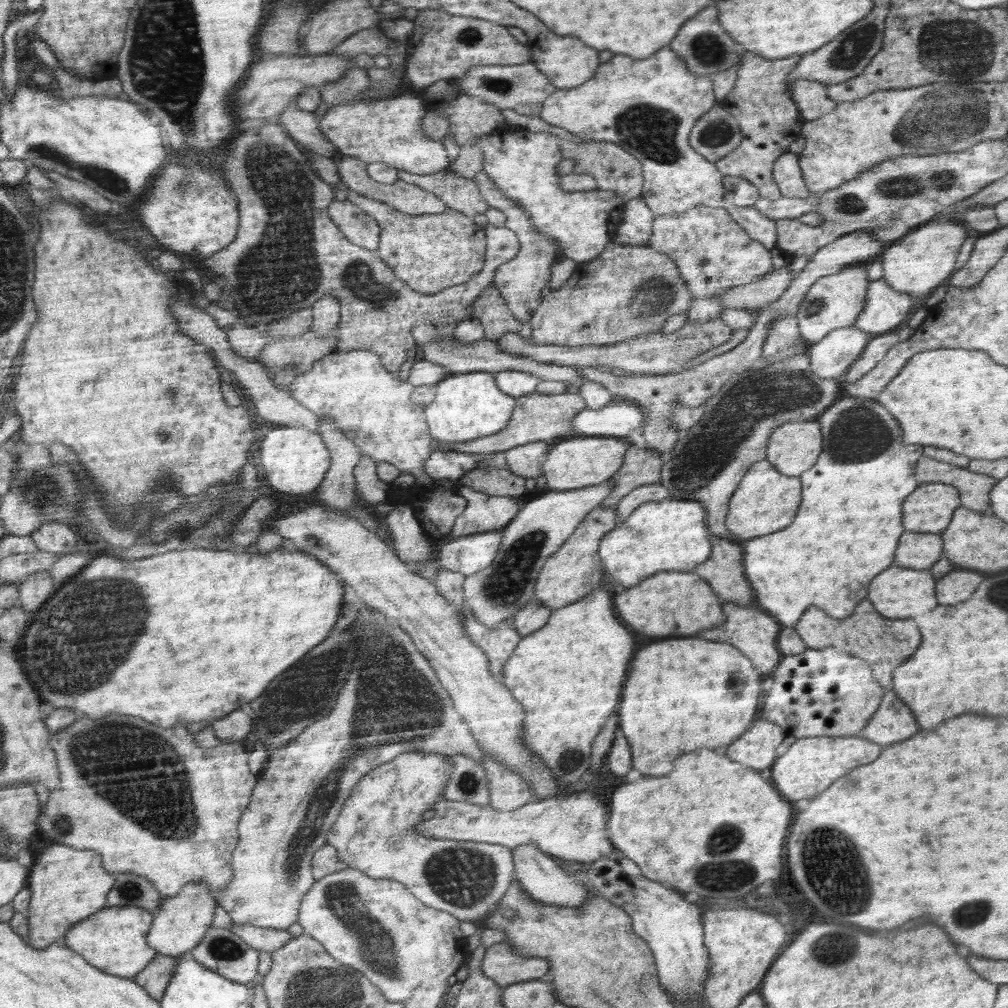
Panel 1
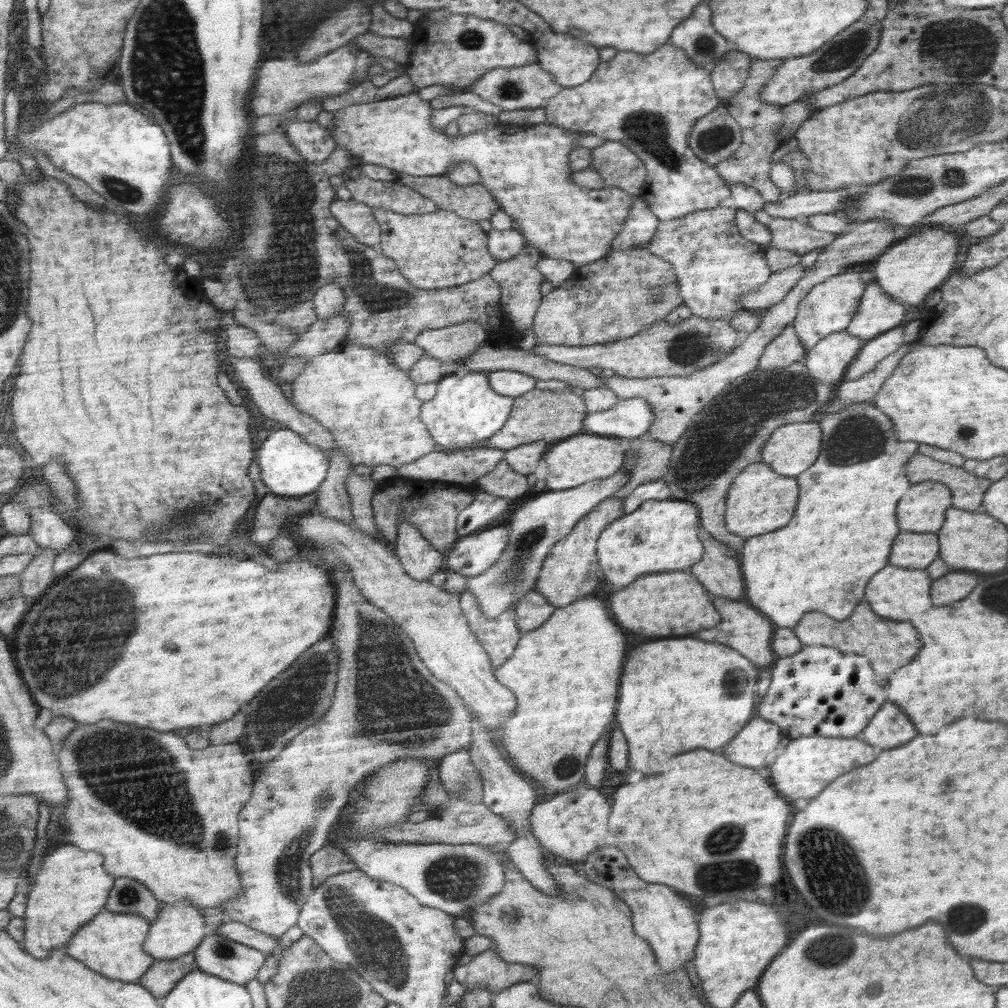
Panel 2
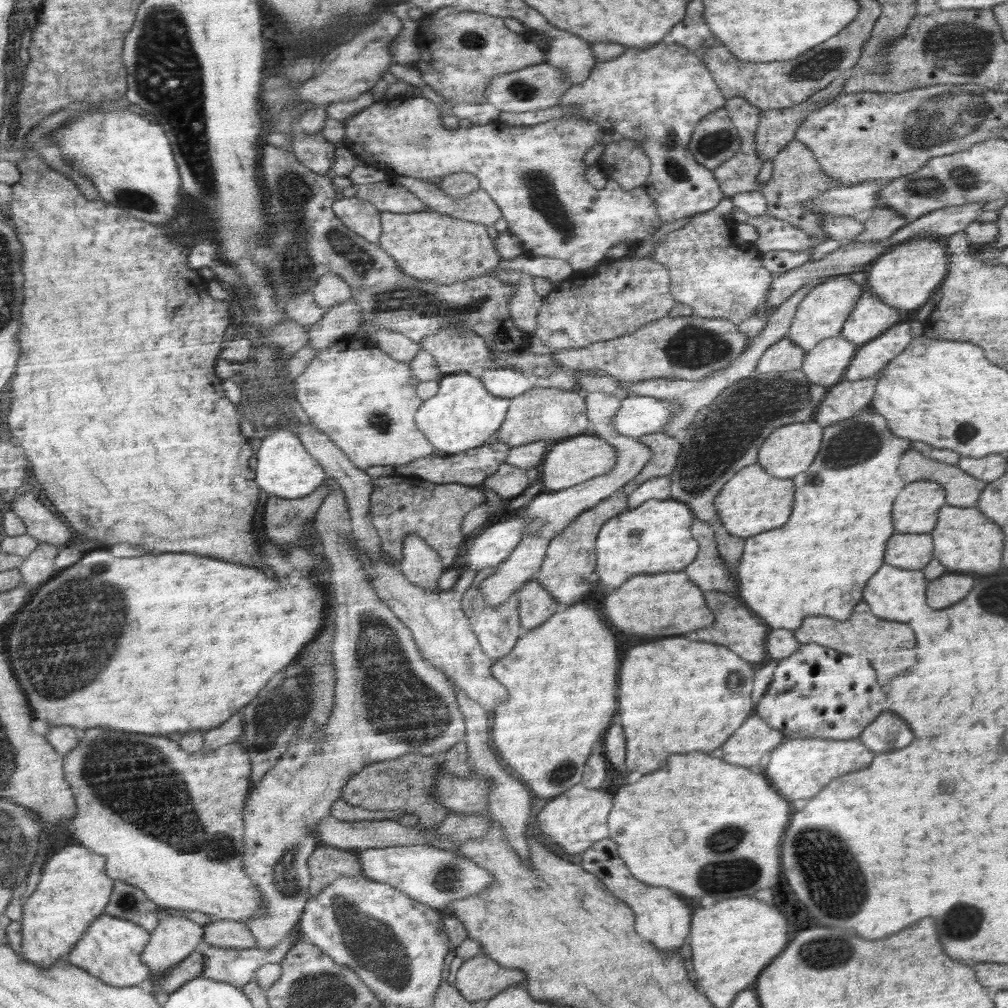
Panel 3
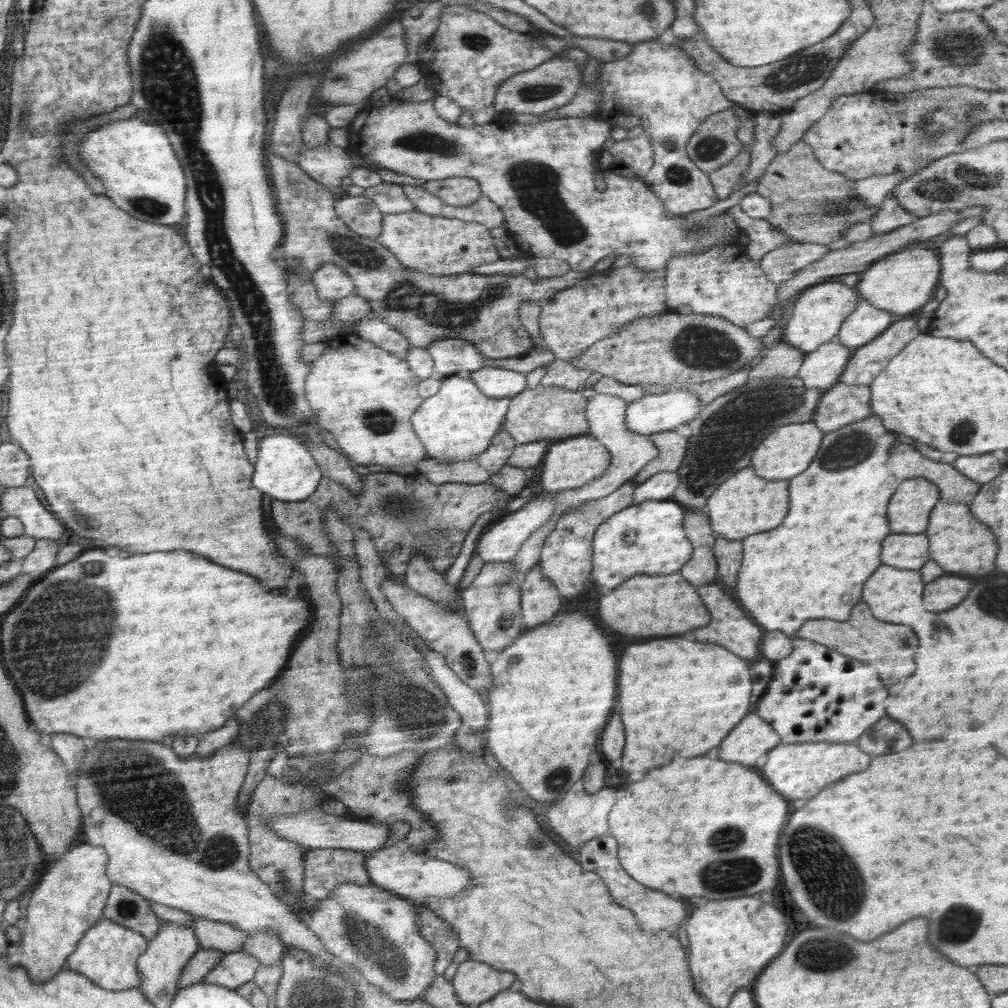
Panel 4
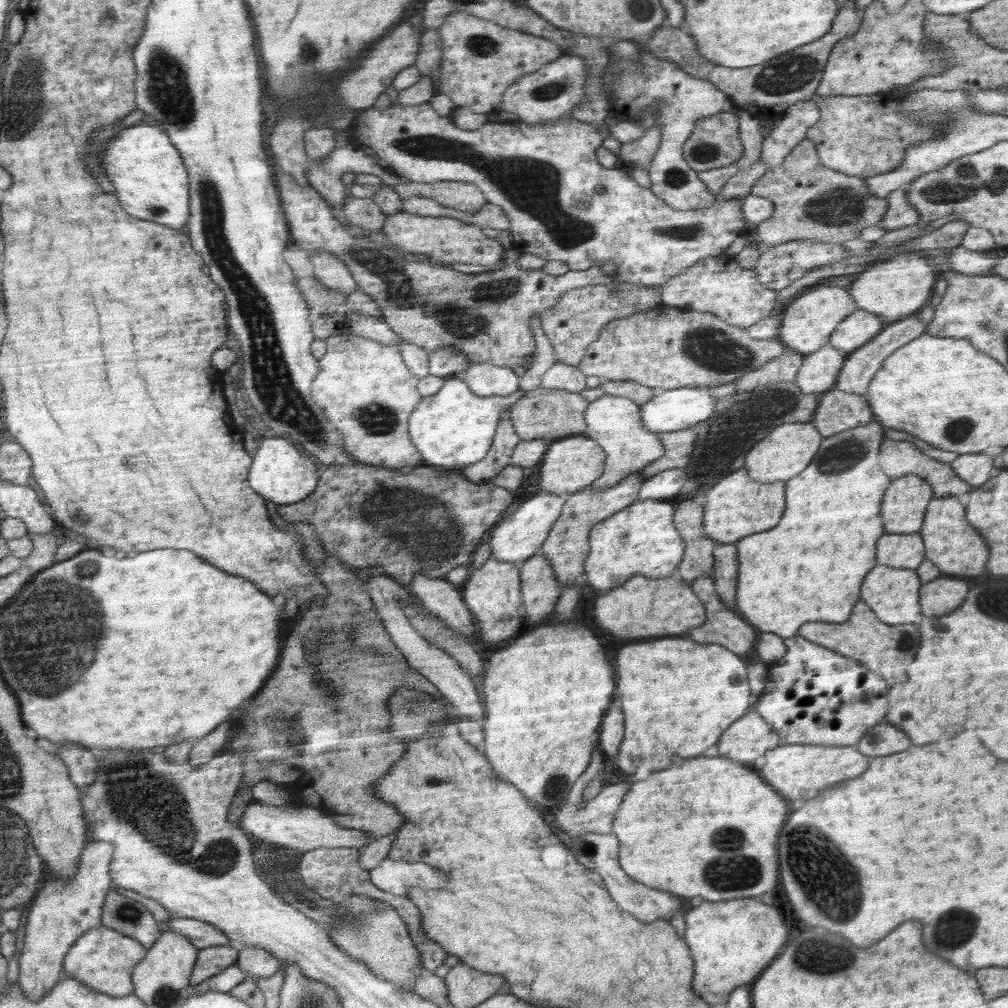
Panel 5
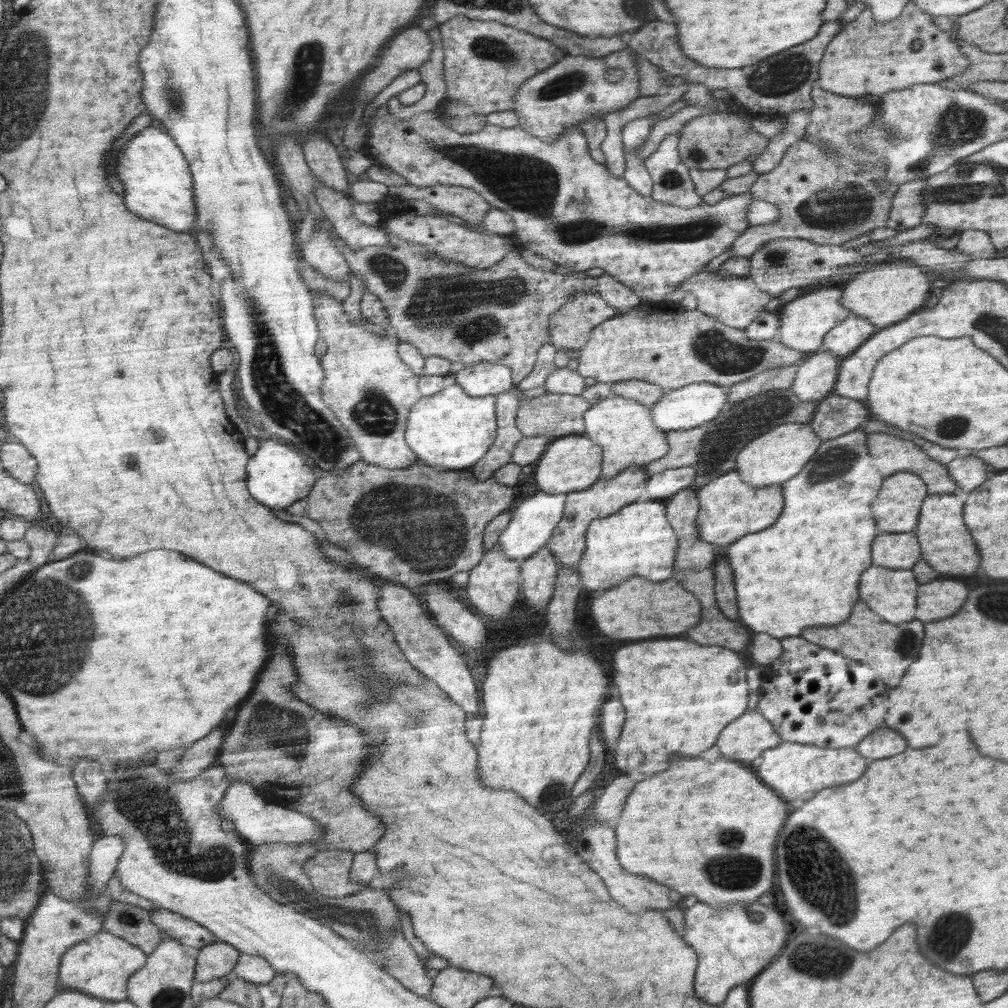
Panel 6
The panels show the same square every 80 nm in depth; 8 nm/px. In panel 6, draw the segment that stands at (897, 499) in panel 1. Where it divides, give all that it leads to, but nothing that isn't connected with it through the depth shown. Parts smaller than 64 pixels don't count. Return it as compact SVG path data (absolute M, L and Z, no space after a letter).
M854 430L834 438L832 440L823 441L820 444L816 454L804 468L785 483L781 483L783 494L783 509L780 516L776 519L775 524L770 528L761 532L752 533L751 535L743 536L735 543L729 544L725 548L725 560L732 568L734 575L735 593L738 597L739 617L741 623L749 630L755 633L766 633L774 638L783 639L791 636L798 636L805 628L809 626L825 626L837 625L844 622L850 614L852 614L852 606L858 602L858 580L860 574L864 572L869 566L872 566L872 559L870 556L870 544L876 538L876 522L872 522L872 511L870 504L874 497L882 488L882 481L885 479L877 468L872 466L872 459L868 455L867 436L862 430Z

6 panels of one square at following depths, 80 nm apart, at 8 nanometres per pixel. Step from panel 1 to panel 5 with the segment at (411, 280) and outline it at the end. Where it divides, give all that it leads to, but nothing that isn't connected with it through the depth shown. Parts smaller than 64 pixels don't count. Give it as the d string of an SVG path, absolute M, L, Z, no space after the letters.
M403 210L387 215L382 228L388 242L394 246L392 248L396 248L400 252L430 256L431 259L428 263L444 268L448 268L452 262L494 266L498 260L503 258L505 249L500 245L500 242L484 235L481 229L482 227L468 224L456 218L420 216Z

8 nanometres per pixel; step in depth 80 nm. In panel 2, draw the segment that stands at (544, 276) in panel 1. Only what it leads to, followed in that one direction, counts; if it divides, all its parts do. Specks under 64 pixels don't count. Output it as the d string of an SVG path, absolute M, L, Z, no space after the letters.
M525 240L525 247L514 258L505 261L499 260L497 266L489 272L501 286L501 302L502 309L506 315L509 329L514 334L533 326L535 315L538 308L542 306L542 294L540 293L540 284L546 280L543 274L538 272L535 264L542 258L546 257L531 244L527 244Z

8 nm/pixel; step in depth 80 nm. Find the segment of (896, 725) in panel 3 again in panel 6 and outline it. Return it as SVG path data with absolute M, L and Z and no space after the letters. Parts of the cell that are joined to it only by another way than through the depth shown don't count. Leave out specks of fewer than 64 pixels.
M880 726L863 738L856 746L856 752L868 760L880 760L904 752L906 740L887 726Z

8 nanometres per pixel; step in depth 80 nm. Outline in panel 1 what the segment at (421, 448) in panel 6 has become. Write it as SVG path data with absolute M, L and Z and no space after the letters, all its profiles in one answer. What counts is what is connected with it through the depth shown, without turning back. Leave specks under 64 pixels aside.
M494 372L448 374L435 384L435 397L424 412L428 412L428 429L435 442L468 442L503 431L518 406L515 397L504 393L496 383Z

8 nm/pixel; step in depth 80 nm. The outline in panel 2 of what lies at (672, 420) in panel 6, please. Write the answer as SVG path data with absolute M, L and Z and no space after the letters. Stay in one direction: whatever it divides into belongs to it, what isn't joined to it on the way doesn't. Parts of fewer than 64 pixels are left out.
M642 397L620 399L612 409L584 416L582 430L586 433L638 439L653 426L652 408Z

